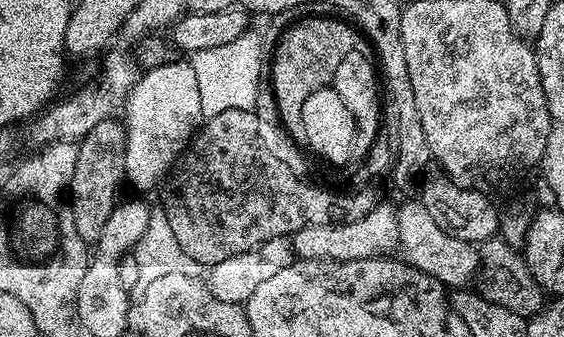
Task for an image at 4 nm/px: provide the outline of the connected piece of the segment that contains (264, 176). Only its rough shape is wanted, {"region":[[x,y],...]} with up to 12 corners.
{"region":[[251,109],[197,129],[161,189],[180,250],[213,266],[376,197],[333,192]]}

